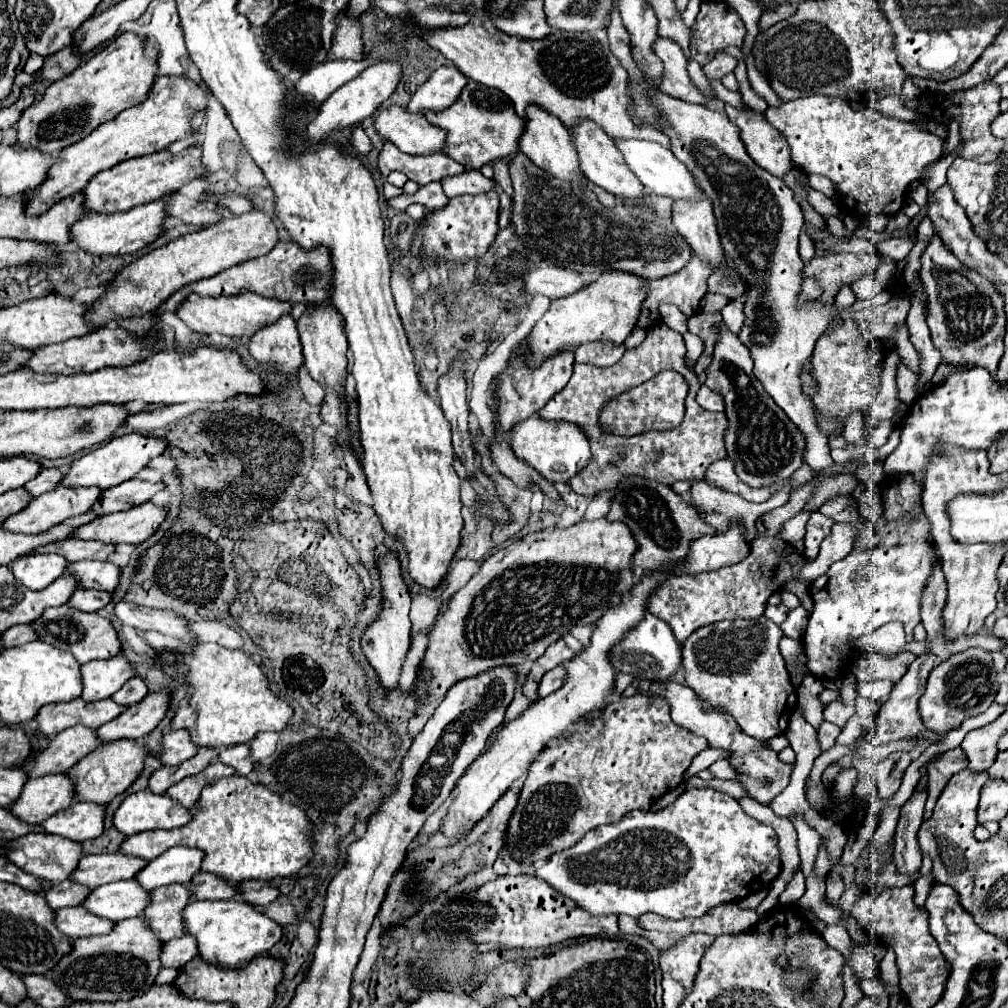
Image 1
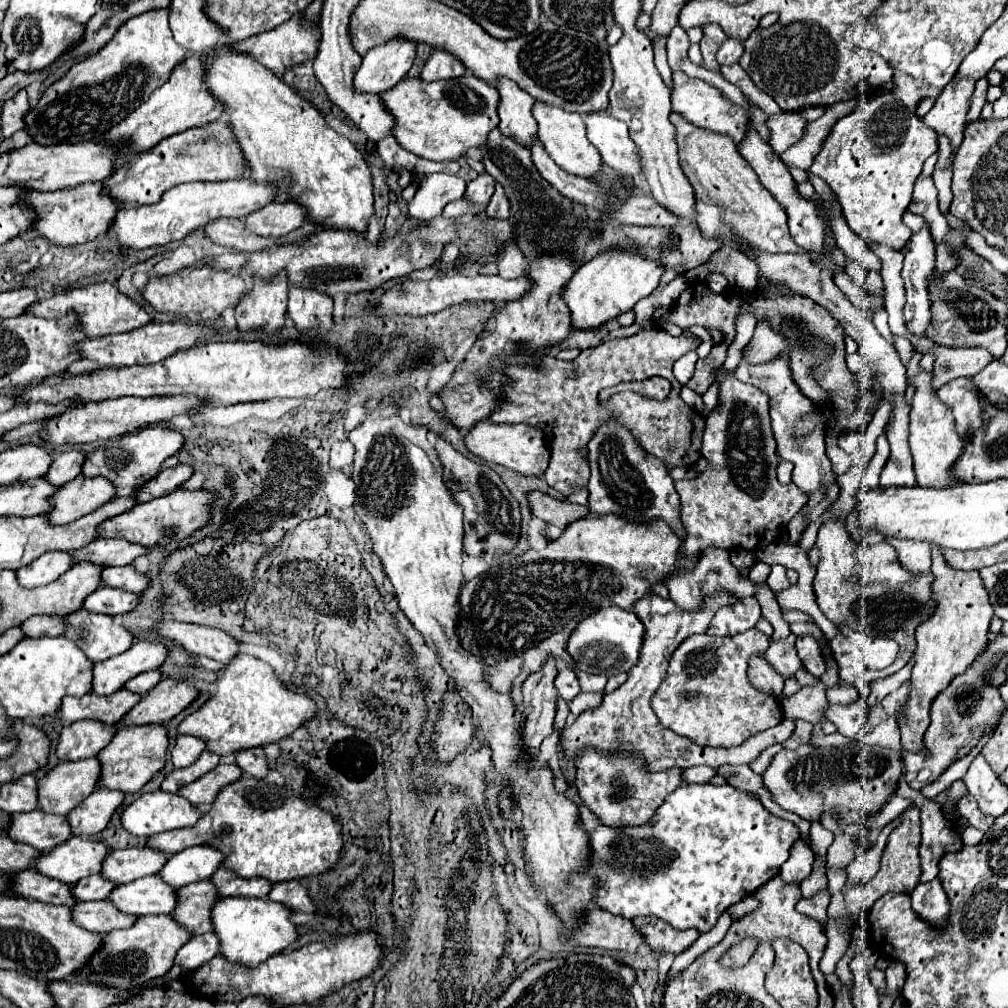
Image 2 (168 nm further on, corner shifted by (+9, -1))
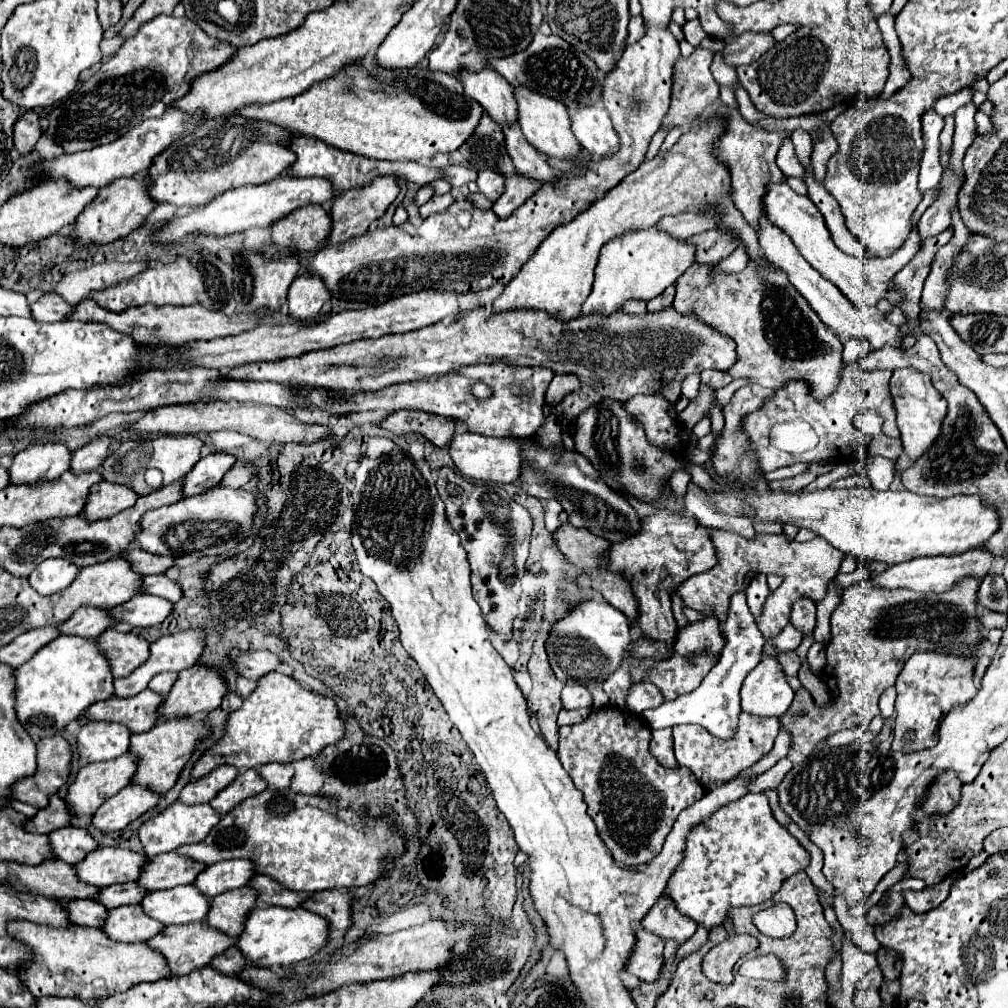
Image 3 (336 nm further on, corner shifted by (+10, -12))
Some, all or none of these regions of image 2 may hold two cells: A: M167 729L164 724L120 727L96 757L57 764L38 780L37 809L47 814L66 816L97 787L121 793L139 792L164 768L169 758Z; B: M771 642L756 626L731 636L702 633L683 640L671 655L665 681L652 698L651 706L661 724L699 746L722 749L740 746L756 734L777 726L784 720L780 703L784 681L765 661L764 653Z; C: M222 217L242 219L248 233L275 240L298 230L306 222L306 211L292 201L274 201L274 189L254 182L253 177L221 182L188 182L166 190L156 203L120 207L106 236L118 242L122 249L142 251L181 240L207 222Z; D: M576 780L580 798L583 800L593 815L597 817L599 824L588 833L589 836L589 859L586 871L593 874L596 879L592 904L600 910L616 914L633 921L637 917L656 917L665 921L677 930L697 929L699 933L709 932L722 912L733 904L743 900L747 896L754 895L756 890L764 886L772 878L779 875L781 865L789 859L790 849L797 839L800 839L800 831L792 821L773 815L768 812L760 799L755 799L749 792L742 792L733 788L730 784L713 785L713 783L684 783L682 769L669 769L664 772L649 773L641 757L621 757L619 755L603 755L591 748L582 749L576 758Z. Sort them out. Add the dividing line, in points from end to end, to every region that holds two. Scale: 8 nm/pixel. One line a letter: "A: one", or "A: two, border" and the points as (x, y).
A: two, border (96, 756), (99, 765), (99, 774), (96, 780), (98, 786)
B: two, border (763, 654), (755, 654), (749, 660), (748, 676), (757, 688), (772, 694), (779, 701)
C: two, border (273, 201), (271, 200), (241, 218)
D: two, border (684, 784), (671, 791), (644, 823), (627, 826), (599, 823)

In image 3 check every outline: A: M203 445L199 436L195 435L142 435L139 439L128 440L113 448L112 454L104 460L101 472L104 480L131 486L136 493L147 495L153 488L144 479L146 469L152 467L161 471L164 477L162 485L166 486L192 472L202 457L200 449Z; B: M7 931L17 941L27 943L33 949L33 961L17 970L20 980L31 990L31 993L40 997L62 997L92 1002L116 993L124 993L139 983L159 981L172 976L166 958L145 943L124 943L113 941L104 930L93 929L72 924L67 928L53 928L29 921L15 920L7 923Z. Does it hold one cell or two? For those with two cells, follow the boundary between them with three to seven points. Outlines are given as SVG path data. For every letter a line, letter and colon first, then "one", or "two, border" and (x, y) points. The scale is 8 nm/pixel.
A: one
B: one

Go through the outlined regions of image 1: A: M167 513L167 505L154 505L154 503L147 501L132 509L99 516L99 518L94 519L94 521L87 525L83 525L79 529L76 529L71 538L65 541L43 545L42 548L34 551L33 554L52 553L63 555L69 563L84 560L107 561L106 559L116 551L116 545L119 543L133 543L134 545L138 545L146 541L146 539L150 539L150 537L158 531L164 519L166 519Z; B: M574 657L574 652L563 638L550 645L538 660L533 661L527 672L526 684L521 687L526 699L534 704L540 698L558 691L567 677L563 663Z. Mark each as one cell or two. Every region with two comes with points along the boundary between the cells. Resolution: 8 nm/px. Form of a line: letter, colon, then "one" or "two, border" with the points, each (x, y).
A: two, border (72, 536), (112, 542), (115, 545)
B: two, border (562, 666), (554, 666), (542, 677), (537, 689), (537, 693), (541, 697)

